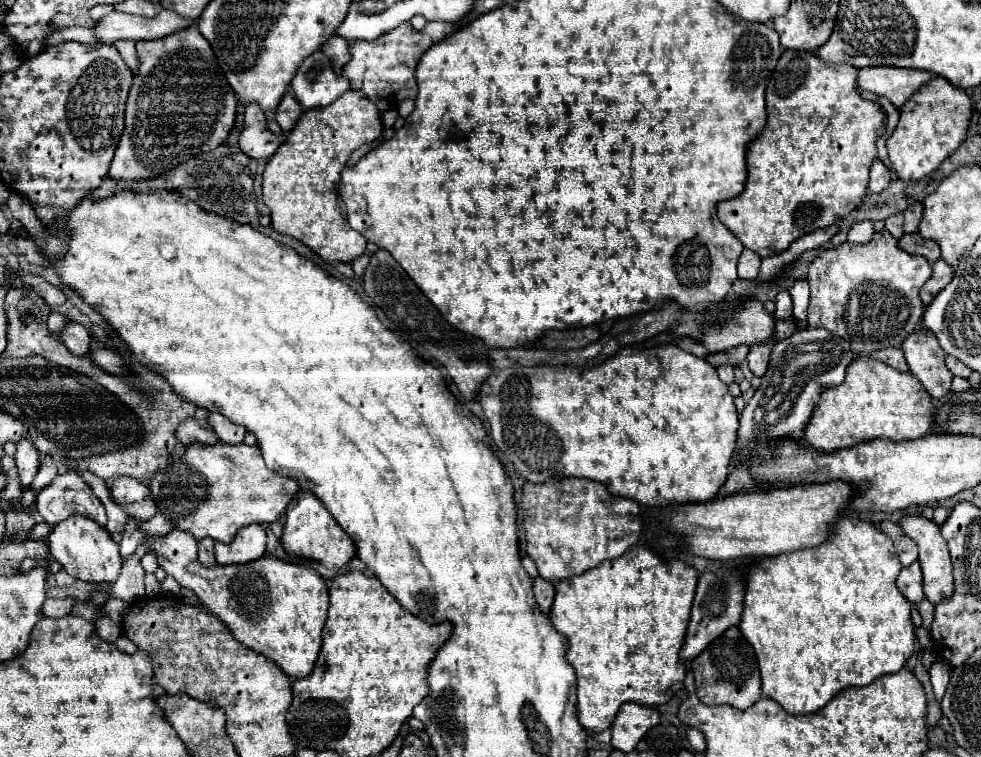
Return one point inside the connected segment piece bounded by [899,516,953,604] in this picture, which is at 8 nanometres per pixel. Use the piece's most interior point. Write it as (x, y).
(937, 579)

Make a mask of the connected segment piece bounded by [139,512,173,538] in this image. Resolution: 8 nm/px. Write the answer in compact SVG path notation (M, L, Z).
M159 512L153 517L153 520L140 522L139 528L141 528L141 531L145 532L147 536L153 536L153 538L161 538L161 536L166 536L167 532L173 530L171 522Z

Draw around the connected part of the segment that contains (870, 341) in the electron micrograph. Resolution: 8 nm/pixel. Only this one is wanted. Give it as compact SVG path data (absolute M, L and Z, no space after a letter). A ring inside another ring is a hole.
M887 230L877 232L869 244L845 242L839 248L825 250L809 266L809 326L827 328L851 340L855 354L871 354L877 348L899 346L921 322L923 302L919 290L931 274L933 270L927 260L903 252Z

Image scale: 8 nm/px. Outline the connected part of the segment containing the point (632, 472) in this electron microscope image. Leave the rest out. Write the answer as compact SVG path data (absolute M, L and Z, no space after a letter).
M663 344L649 350L637 350L637 348L621 348L615 356L607 358L603 364L577 370L577 368L551 368L551 366L513 366L505 370L493 370L485 382L481 384L481 390L477 394L477 400L493 428L493 442L497 448L513 462L513 466L521 472L521 476L533 484L543 484L551 478L589 478L595 482L601 482L607 486L611 496L629 498L639 502L641 506L651 508L663 508L663 506L675 506L675 504L691 504L691 502L705 502L711 500L723 482L727 480L731 454L735 450L737 440L737 426L739 416L733 404L733 396L729 394L727 384L723 384L717 376L717 370L705 362L703 358L697 358L685 350L681 350L675 344Z

